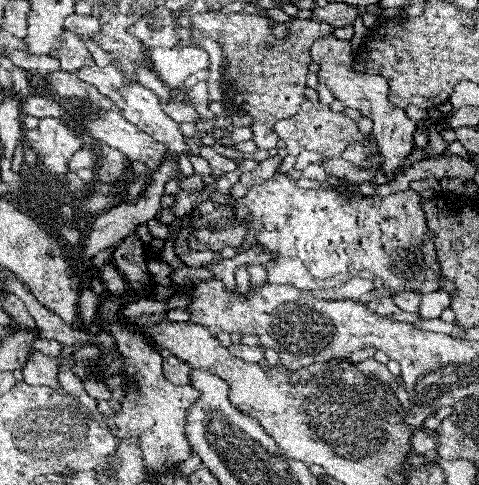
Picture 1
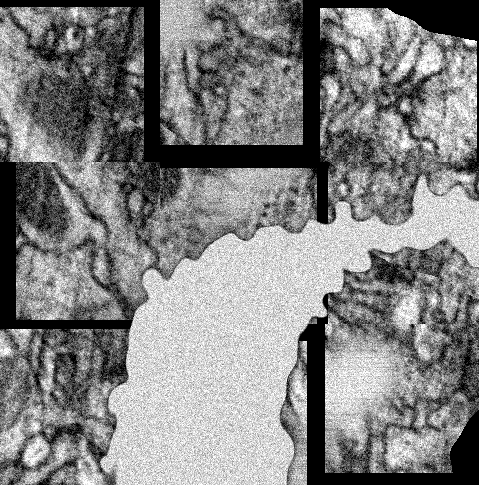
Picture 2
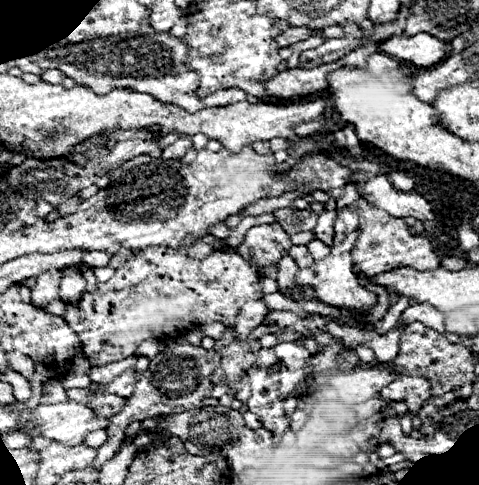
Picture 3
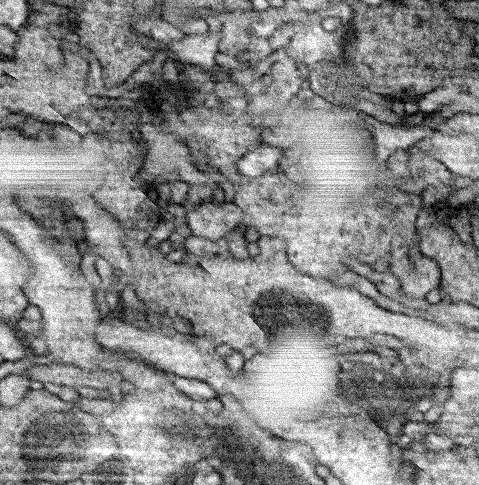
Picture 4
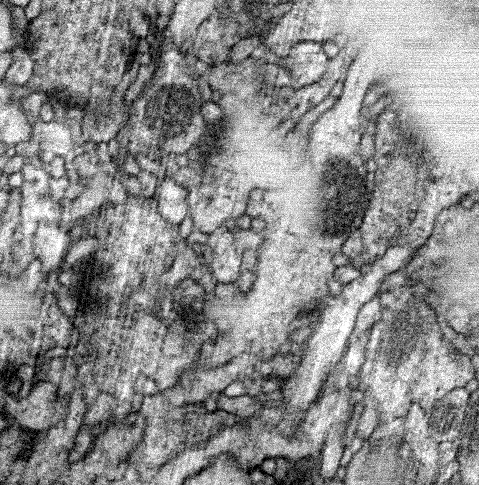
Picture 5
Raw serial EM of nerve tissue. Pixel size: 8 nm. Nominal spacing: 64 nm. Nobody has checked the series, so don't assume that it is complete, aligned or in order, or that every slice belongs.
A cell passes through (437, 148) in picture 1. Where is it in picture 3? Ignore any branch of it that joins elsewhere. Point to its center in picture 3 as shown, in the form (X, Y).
(103, 404)

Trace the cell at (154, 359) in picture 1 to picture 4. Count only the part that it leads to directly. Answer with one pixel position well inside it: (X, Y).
(162, 434)

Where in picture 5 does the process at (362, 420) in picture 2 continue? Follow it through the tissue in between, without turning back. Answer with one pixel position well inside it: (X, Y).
(48, 461)

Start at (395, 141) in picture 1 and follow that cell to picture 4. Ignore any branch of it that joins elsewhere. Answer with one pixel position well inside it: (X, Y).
(344, 86)

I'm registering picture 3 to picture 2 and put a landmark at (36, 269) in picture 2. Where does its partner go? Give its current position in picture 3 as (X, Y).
(210, 34)

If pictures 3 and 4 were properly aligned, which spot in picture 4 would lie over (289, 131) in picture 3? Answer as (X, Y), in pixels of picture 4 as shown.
(153, 326)

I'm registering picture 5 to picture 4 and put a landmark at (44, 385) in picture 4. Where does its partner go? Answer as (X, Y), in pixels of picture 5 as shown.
(342, 465)

